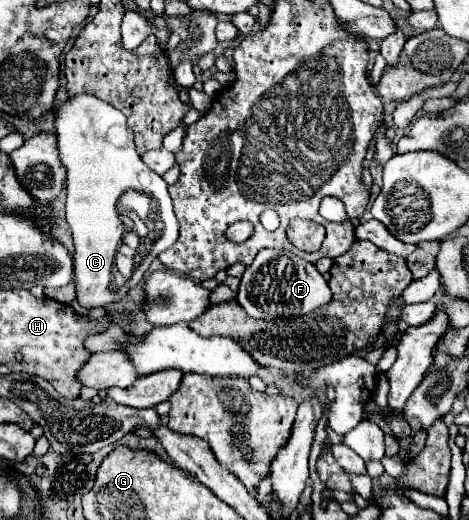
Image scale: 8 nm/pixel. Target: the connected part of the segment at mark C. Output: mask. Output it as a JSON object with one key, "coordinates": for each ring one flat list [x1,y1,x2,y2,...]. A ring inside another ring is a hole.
{"coordinates":[[77,95,71,101,61,103,55,113,55,129,57,129,57,147,63,165,67,167,67,223,73,231,75,241,75,293,77,301,83,309,93,307,109,307,121,301,129,289,139,285,149,271,151,261,163,251,169,249,179,235,179,223,173,213,173,203,167,193,167,183,161,175,149,169,135,151,133,131,127,125,125,115,111,107,105,101,99,101,93,95],[127,191,143,193,149,201,145,209,139,205,129,205,131,201,123,201]]}

